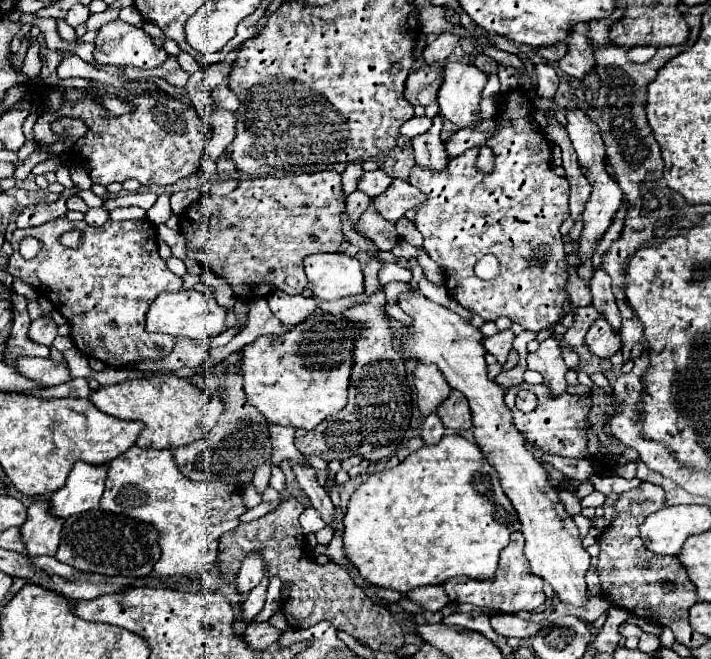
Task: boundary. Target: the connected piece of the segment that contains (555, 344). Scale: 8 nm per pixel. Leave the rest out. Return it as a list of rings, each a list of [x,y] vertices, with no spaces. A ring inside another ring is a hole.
[[[555,337],[545,339],[537,353],[531,353],[527,357],[527,365],[533,371],[539,371],[543,375],[543,385],[549,387],[551,395],[563,395],[567,391],[567,381],[565,381],[565,373],[569,371],[569,367],[565,365],[563,357],[561,357],[561,349],[559,349],[559,341]]]

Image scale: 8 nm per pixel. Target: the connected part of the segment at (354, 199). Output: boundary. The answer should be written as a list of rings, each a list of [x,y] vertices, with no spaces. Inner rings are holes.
[[[355,191],[347,197],[347,213],[353,219],[353,227],[357,225],[357,219],[361,217],[361,213],[369,207],[369,201],[371,199],[365,193],[359,193],[359,191]]]

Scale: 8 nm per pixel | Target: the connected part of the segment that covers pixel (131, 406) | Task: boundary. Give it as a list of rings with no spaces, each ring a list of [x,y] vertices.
[[[151,375],[143,379],[127,379],[123,383],[115,383],[109,387],[99,387],[89,395],[89,401],[97,405],[107,415],[115,415],[119,419],[139,419],[145,423],[145,429],[139,435],[139,447],[143,449],[169,449],[179,445],[189,445],[201,439],[205,433],[201,431],[199,419],[203,415],[203,407],[207,397],[189,381],[175,375]]]

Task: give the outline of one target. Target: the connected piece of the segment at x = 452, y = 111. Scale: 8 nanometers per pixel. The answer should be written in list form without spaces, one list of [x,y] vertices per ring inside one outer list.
[[[449,61],[443,67],[443,81],[437,91],[439,113],[457,127],[477,123],[477,111],[485,83],[487,75],[479,71],[475,65]]]

